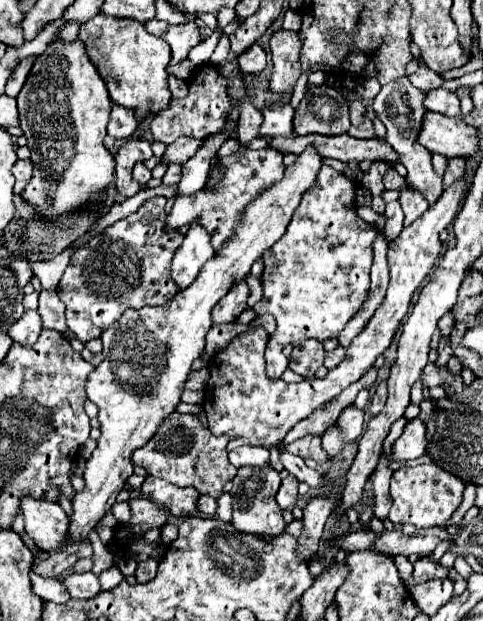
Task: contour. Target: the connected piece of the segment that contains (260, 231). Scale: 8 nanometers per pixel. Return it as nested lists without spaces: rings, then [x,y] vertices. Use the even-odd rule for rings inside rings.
[[[308,147],[302,155],[298,155],[294,165],[286,167],[278,185],[270,185],[270,189],[264,189],[254,201],[250,201],[250,205],[246,205],[242,221],[234,227],[230,241],[214,253],[188,289],[176,293],[176,297],[166,305],[128,309],[100,335],[104,343],[104,361],[90,373],[86,395],[100,409],[98,421],[102,435],[84,467],[84,489],[76,491],[72,497],[70,537],[74,537],[74,541],[70,541],[62,553],[54,555],[40,549],[40,555],[32,561],[32,573],[58,579],[78,559],[92,555],[92,545],[80,543],[88,543],[90,531],[110,511],[116,495],[124,489],[126,479],[132,475],[132,469],[124,469],[124,465],[130,465],[134,449],[146,445],[160,427],[162,419],[168,417],[180,403],[190,365],[204,353],[206,333],[212,327],[212,307],[224,297],[224,293],[244,279],[250,273],[252,263],[286,233],[302,193],[312,187],[320,167],[322,157],[314,147]]]

